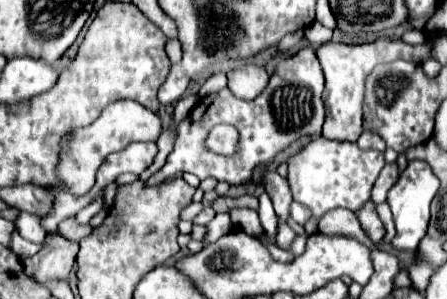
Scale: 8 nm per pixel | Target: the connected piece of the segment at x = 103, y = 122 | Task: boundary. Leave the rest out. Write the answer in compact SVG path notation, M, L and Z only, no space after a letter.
M115 100L111 102L103 114L91 124L77 128L65 136L67 144L67 156L61 158L57 164L57 184L55 188L45 188L49 194L57 196L60 193L69 192L69 194L87 194L91 186L95 184L95 174L105 162L105 158L113 152L123 150L129 142L155 142L161 132L161 120L155 112L149 108L141 106L135 100Z

